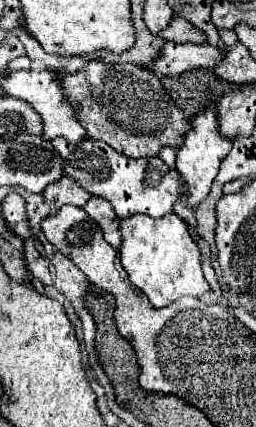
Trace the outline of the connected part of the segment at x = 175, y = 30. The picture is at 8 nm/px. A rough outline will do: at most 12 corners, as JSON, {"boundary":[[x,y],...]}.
{"boundary":[[174,16],[160,32],[164,40],[206,44],[206,34]]}

